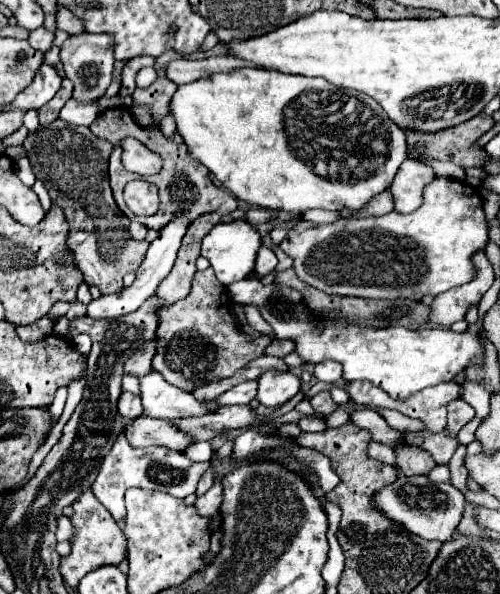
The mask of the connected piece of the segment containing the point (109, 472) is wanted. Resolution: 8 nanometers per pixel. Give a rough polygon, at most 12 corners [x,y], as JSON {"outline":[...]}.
{"outline":[[125,434],[103,456],[91,490],[123,524],[125,490],[195,494],[209,462],[133,448]]}

